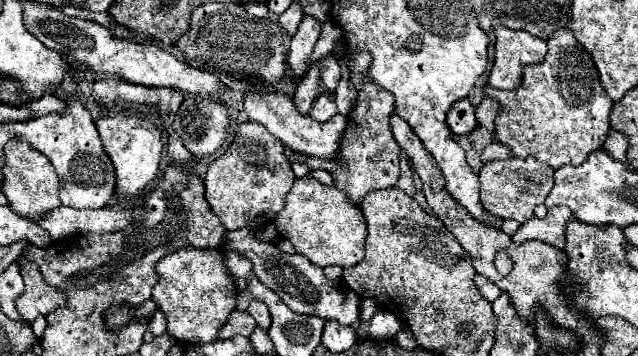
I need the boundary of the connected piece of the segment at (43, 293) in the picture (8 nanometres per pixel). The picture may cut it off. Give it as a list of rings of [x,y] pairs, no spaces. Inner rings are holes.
[[[26,262],[20,272],[24,278],[24,284],[26,284],[26,290],[16,300],[22,320],[34,322],[38,316],[46,316],[50,310],[64,304],[66,296],[60,290],[56,290],[44,282],[44,278],[34,262]]]

